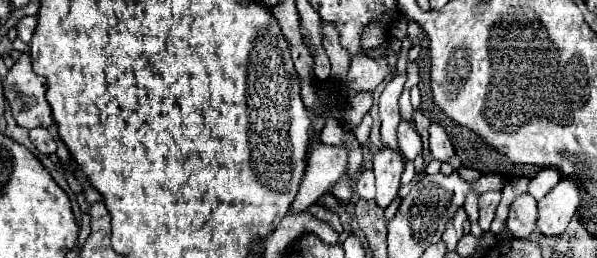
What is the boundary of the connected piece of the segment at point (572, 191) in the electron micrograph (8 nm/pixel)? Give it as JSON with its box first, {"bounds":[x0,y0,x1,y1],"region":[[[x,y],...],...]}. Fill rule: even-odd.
{"bounds":[537,178,581,236],"region":[[[563,178],[545,198],[539,200],[537,228],[545,236],[561,234],[579,208],[581,184],[573,178]]]}

